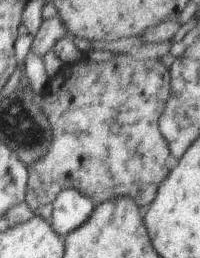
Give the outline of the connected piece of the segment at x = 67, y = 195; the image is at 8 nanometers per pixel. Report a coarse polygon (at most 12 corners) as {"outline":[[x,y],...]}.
{"outline":[[76,189],[53,202],[49,222],[64,239],[79,229],[95,204]]}

